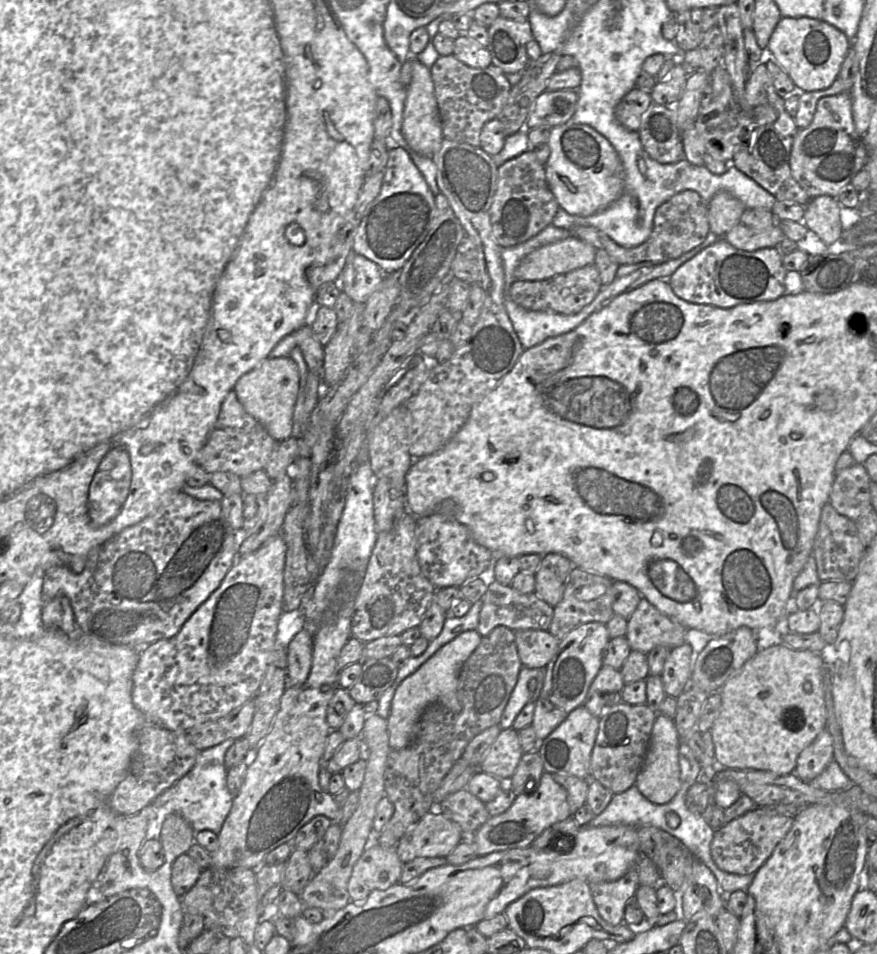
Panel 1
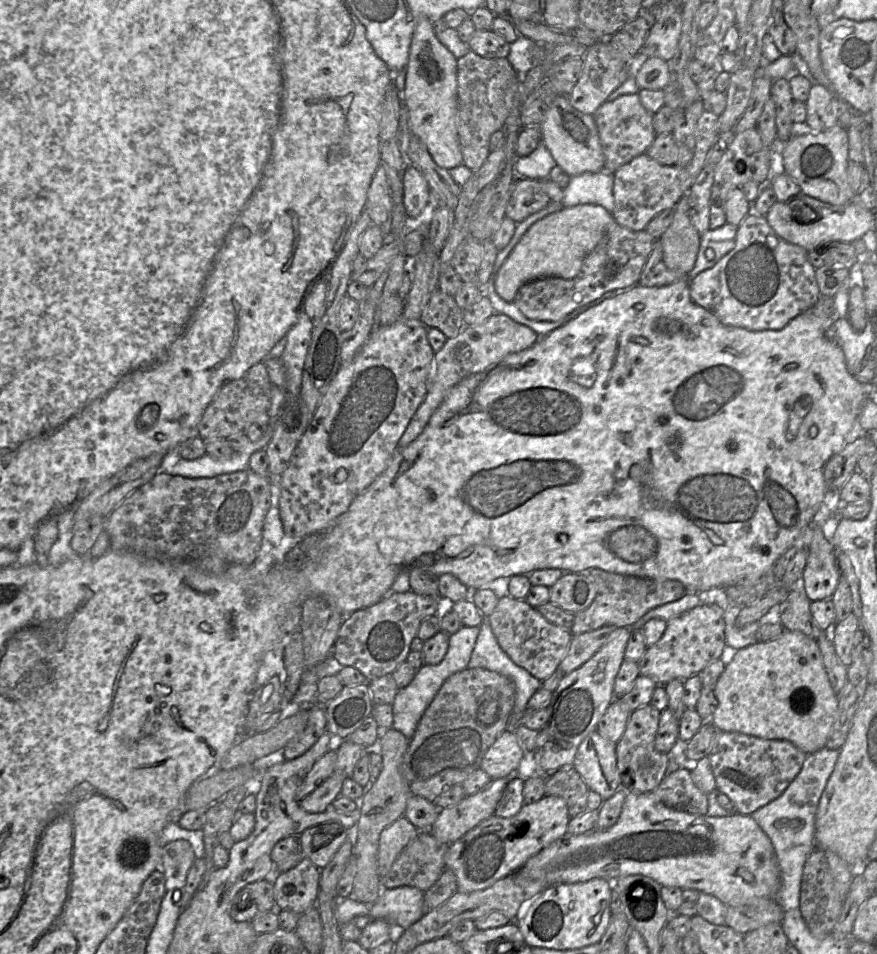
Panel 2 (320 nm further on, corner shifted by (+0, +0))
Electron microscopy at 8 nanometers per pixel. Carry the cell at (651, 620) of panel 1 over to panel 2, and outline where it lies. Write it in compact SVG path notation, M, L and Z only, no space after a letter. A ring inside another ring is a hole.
M703 604L667 621L662 637L647 647L639 660L640 675L648 676L657 685L698 675L707 665L719 659L725 648L724 609L717 604Z

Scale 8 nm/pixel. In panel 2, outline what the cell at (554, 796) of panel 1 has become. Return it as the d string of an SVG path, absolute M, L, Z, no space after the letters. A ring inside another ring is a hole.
M545 795L537 802L524 803L512 817L494 814L448 845L444 866L455 874L457 891L486 889L519 870L530 857L564 836L570 818L565 800L555 795Z

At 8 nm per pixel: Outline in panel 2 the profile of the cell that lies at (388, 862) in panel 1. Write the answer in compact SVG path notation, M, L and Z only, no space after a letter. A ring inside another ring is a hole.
M404 815L381 832L377 854L380 879L385 877L397 856L418 832L419 830Z

